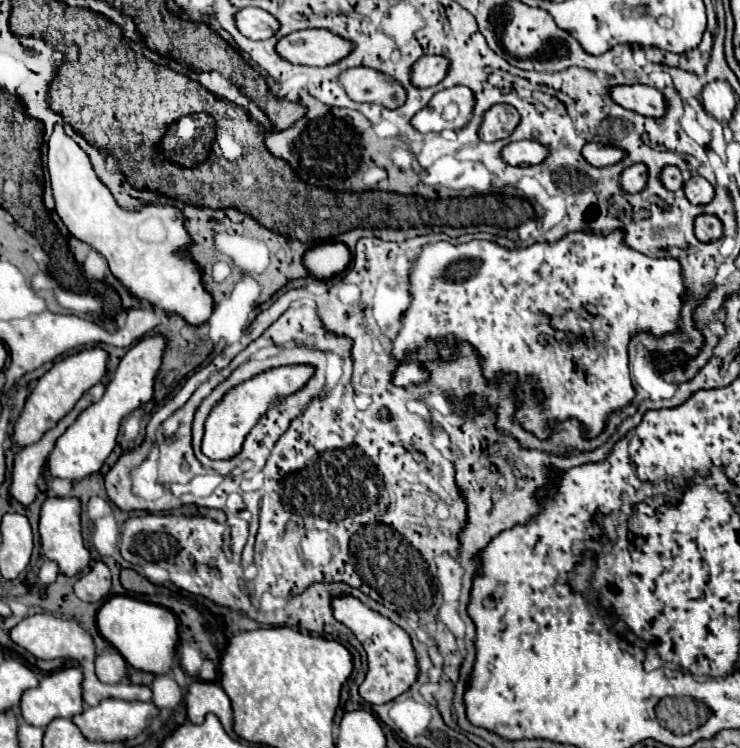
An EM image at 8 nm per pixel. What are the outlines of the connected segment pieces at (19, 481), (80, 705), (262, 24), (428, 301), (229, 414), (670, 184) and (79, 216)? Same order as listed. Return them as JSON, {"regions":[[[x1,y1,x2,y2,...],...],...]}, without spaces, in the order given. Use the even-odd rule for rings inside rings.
{"regions":[[[98,382,96,386,92,386,90,390,84,392,84,396,76,402,76,406,54,426,50,428,38,442,24,446,16,458,14,458,14,470,12,470,12,486,10,486,10,494,22,502,22,504,32,504,36,494,38,494,38,478,42,474,44,462,48,458,48,454,52,452,56,440,66,432,66,428,78,418,78,414,82,410,86,410,90,404,98,402,104,394,106,386,104,382]],[[62,668,56,670,40,680,36,688,30,688,24,692,22,702,20,702,20,712,22,718,32,724,46,728,54,718,72,718,84,710,84,700,82,700,82,672,78,668]],[[244,8,236,14,238,30,252,40,266,40,280,30,280,22,262,8]],[[612,230,608,236,598,232,570,232,556,242,540,242,512,250,492,240,470,240,464,244,450,244,444,240,432,242,422,248,410,270,410,296,410,308,402,318,402,328,394,338,392,348,392,360,396,366,392,372,394,386,408,388,430,378,426,364,410,358,426,340,434,340,438,344,438,354,444,360,458,358,458,342,470,344,480,356,482,376,490,386,508,374,518,376,518,384,514,388,514,422,520,428,534,434,538,440,548,440,552,432,550,422,576,418,584,428,584,436,592,440,604,432,608,416,628,406,636,396,628,370,630,340,640,332,654,338,678,332,680,310,686,304,688,288,678,260,644,256,642,252,628,248,624,230],[574,300,590,302,600,312,598,318,592,318,592,332,584,332,582,340,588,342,588,348,580,346,580,338,576,334,558,332,550,326,550,316,564,314,570,310],[558,340,564,340,570,348,558,348]],[[280,366,268,372,262,372,258,376,254,376,248,382,242,382,240,386,232,388,210,412,208,420,206,420,206,432,204,432,204,440,202,440,202,452,212,458,212,460,220,460,220,458,230,458,234,454,240,452,242,442,246,438,246,434,252,430,252,426,258,422,258,418,268,410,270,400,280,398,280,396,288,396,294,394,296,390,300,390,306,380,312,376,312,368,310,366]],[[666,166,662,170,662,182,668,190,680,190,684,186,684,178,682,172,676,166]],[[62,124,54,126,48,140,48,172,56,212,70,234,94,246,108,260,112,274,136,298,144,298,170,314,180,314,194,326,210,318,212,294,204,288,200,264,190,256,194,242,184,228,182,210,172,204,144,204,140,210,120,208,96,176,88,154,64,132]]]}

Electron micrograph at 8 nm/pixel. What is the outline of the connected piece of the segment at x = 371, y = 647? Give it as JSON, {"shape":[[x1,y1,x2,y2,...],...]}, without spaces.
{"shape":[[350,594,332,596,332,612,338,622,342,622,346,628,354,632,354,636,360,640,360,644,368,654,370,670,360,686,360,696,370,704,386,704,404,694,406,690,410,690,410,686,416,682,418,676,418,664,408,632,396,626,390,618,382,616,380,612,370,610]]}

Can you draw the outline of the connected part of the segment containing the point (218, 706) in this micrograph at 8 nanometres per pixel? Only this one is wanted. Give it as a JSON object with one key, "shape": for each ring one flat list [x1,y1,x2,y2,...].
{"shape":[[194,682,186,694,186,710,188,719,194,724,203,723,208,712,214,712,222,726,234,726,230,698,218,682]]}

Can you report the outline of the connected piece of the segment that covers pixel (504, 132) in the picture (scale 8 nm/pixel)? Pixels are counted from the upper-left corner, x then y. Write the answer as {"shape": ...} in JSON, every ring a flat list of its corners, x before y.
{"shape":[[496,104,484,114,478,134,484,142,496,142,508,138,514,132,516,124,520,124,520,114,516,108,510,104]]}

